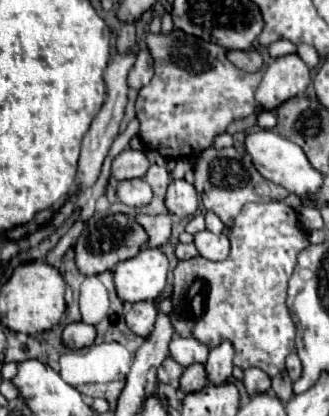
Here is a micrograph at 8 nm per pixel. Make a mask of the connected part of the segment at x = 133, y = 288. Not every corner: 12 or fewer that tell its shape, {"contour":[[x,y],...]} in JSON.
{"contour":[[145,248],[113,272],[119,300],[155,300],[167,258]]}

